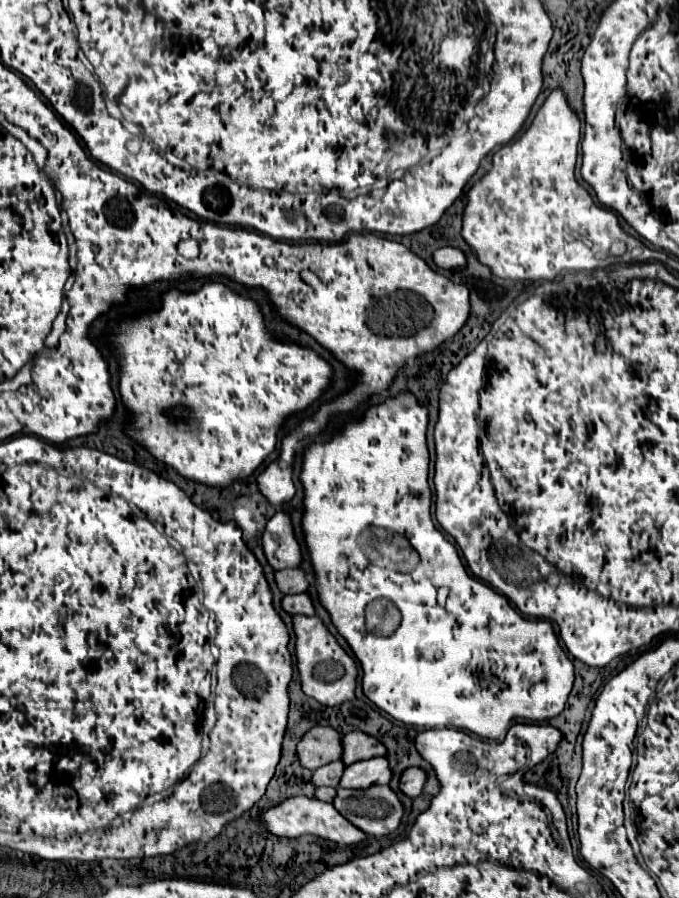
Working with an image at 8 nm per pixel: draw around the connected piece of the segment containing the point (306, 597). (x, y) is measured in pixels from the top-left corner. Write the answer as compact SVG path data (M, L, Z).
M309 593L285 595L283 597L283 609L291 615L315 615L315 607L313 607Z

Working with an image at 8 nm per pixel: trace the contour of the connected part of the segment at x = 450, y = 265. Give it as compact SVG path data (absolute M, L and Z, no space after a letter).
M443 247L443 249L437 249L433 253L433 259L435 263L441 267L441 269L465 269L467 265L467 257L461 249L457 247Z

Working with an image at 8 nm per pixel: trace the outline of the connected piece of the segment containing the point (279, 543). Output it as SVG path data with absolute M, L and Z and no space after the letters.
M279 509L267 523L263 533L263 551L273 565L273 569L299 567L303 561L301 545L295 537L291 515Z

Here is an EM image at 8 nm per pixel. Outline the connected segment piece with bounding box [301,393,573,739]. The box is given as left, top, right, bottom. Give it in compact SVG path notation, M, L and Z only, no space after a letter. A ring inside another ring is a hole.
M401 393L393 399L387 399L379 407L367 409L363 415L361 423L351 423L343 431L343 435L337 435L333 441L327 443L315 443L305 451L303 459L303 471L301 471L301 483L305 487L305 515L303 515L303 531L305 531L305 543L311 553L311 563L315 567L315 577L317 577L317 587L319 587L319 599L325 605L325 609L331 613L333 625L337 631L345 637L349 647L353 649L355 657L361 661L363 667L363 693L385 713L389 713L393 719L407 723L407 725L417 725L425 729L433 727L455 727L463 731L471 731L479 737L487 739L497 739L503 736L510 726L511 720L525 719L525 721L545 721L555 715L559 715L567 703L567 697L573 687L573 663L565 655L565 651L559 647L559 641L555 637L553 625L549 621L541 619L525 619L521 617L509 603L507 599L493 591L489 585L483 581L471 577L461 563L461 557L457 549L435 529L431 521L431 491L427 485L427 469L429 469L429 451L425 443L425 431L427 431L427 409L417 403L417 399L411 393ZM439 587L449 587L449 599L447 605L441 607L437 603L437 589ZM373 599L391 599L397 609L401 611L403 619L399 629L389 635L389 637L377 637L371 635L365 629L365 607Z

